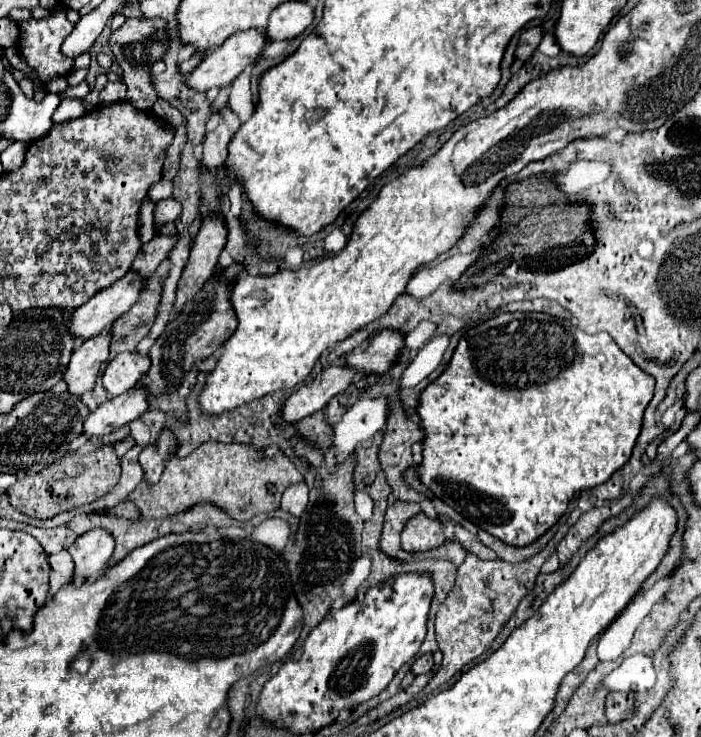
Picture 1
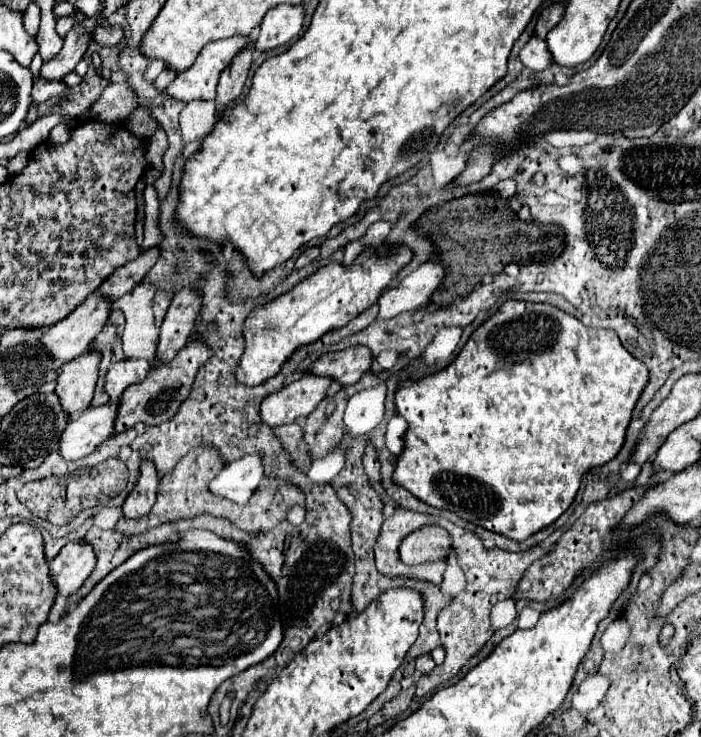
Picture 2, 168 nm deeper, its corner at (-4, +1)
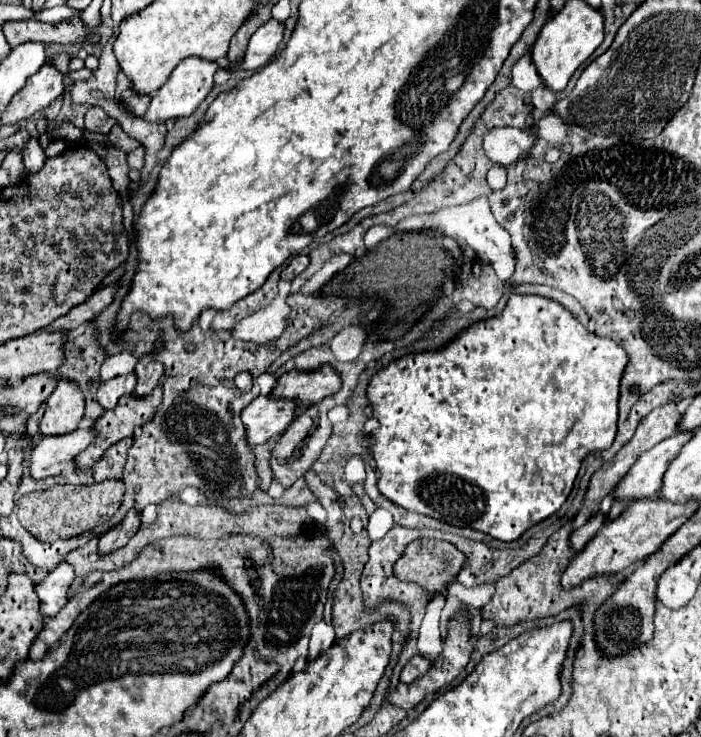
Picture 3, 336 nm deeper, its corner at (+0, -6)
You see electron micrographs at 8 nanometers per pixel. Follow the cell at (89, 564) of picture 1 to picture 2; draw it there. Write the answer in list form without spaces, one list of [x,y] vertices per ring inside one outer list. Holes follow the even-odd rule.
[[[69,541],[59,555],[49,563],[49,579],[57,587],[57,595],[73,595],[89,573],[95,569],[95,553],[91,545]]]

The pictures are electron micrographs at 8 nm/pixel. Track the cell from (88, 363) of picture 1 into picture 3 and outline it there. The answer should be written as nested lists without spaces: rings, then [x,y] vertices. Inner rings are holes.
[[[59,380],[55,392],[47,400],[45,414],[39,422],[43,436],[73,432],[85,414],[85,398],[73,380]]]

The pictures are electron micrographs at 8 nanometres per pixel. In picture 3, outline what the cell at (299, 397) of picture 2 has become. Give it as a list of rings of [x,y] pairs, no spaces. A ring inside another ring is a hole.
[[[257,396],[249,408],[241,412],[241,420],[247,428],[249,446],[265,444],[279,438],[285,428],[295,420],[295,410],[299,408],[297,400]]]

